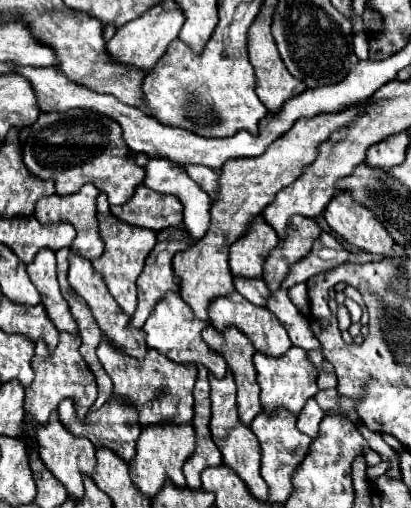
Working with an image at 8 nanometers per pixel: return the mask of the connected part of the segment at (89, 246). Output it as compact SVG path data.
M88 182L84 184L76 194L70 194L70 196L48 196L48 198L42 198L38 200L36 204L36 210L34 210L34 216L44 222L44 224L52 224L52 222L70 222L74 228L76 228L76 238L74 238L74 244L72 248L80 254L80 256L86 256L88 260L94 260L98 258L98 254L102 254L104 250L104 242L98 234L98 220L96 220L96 196L100 194L100 190Z

